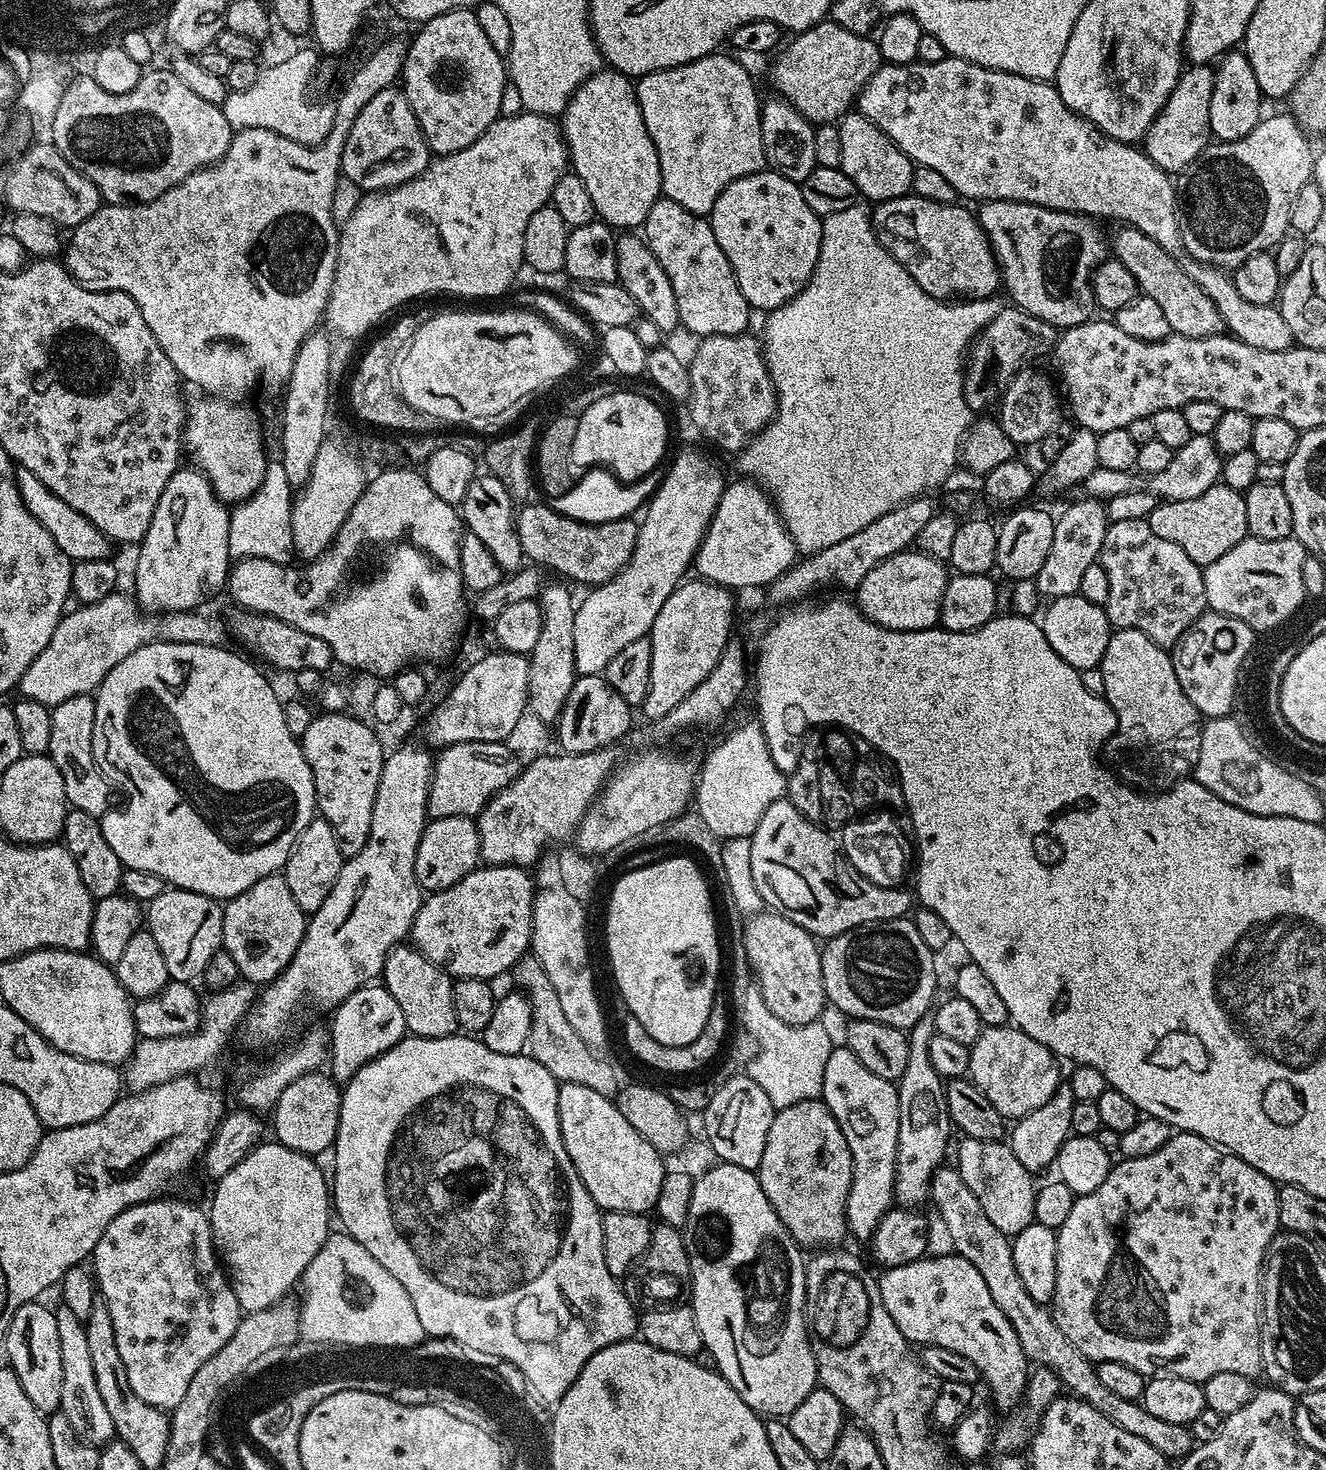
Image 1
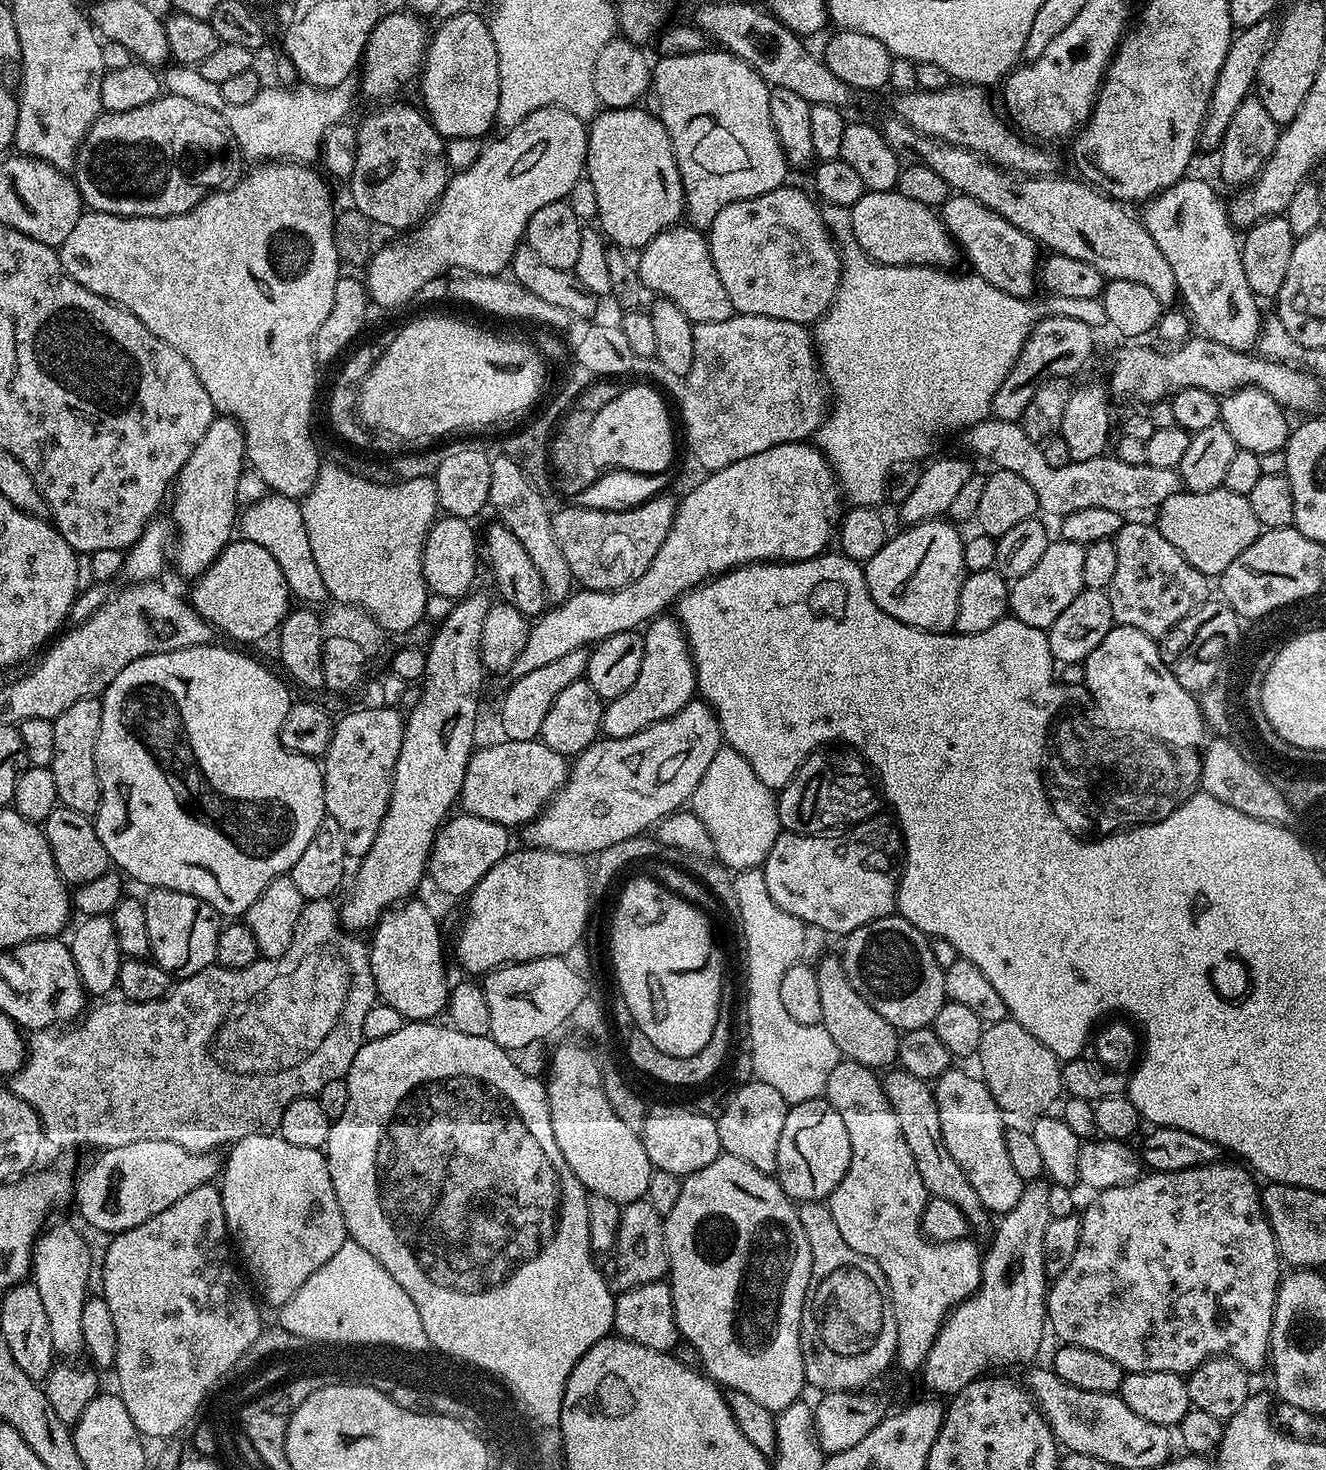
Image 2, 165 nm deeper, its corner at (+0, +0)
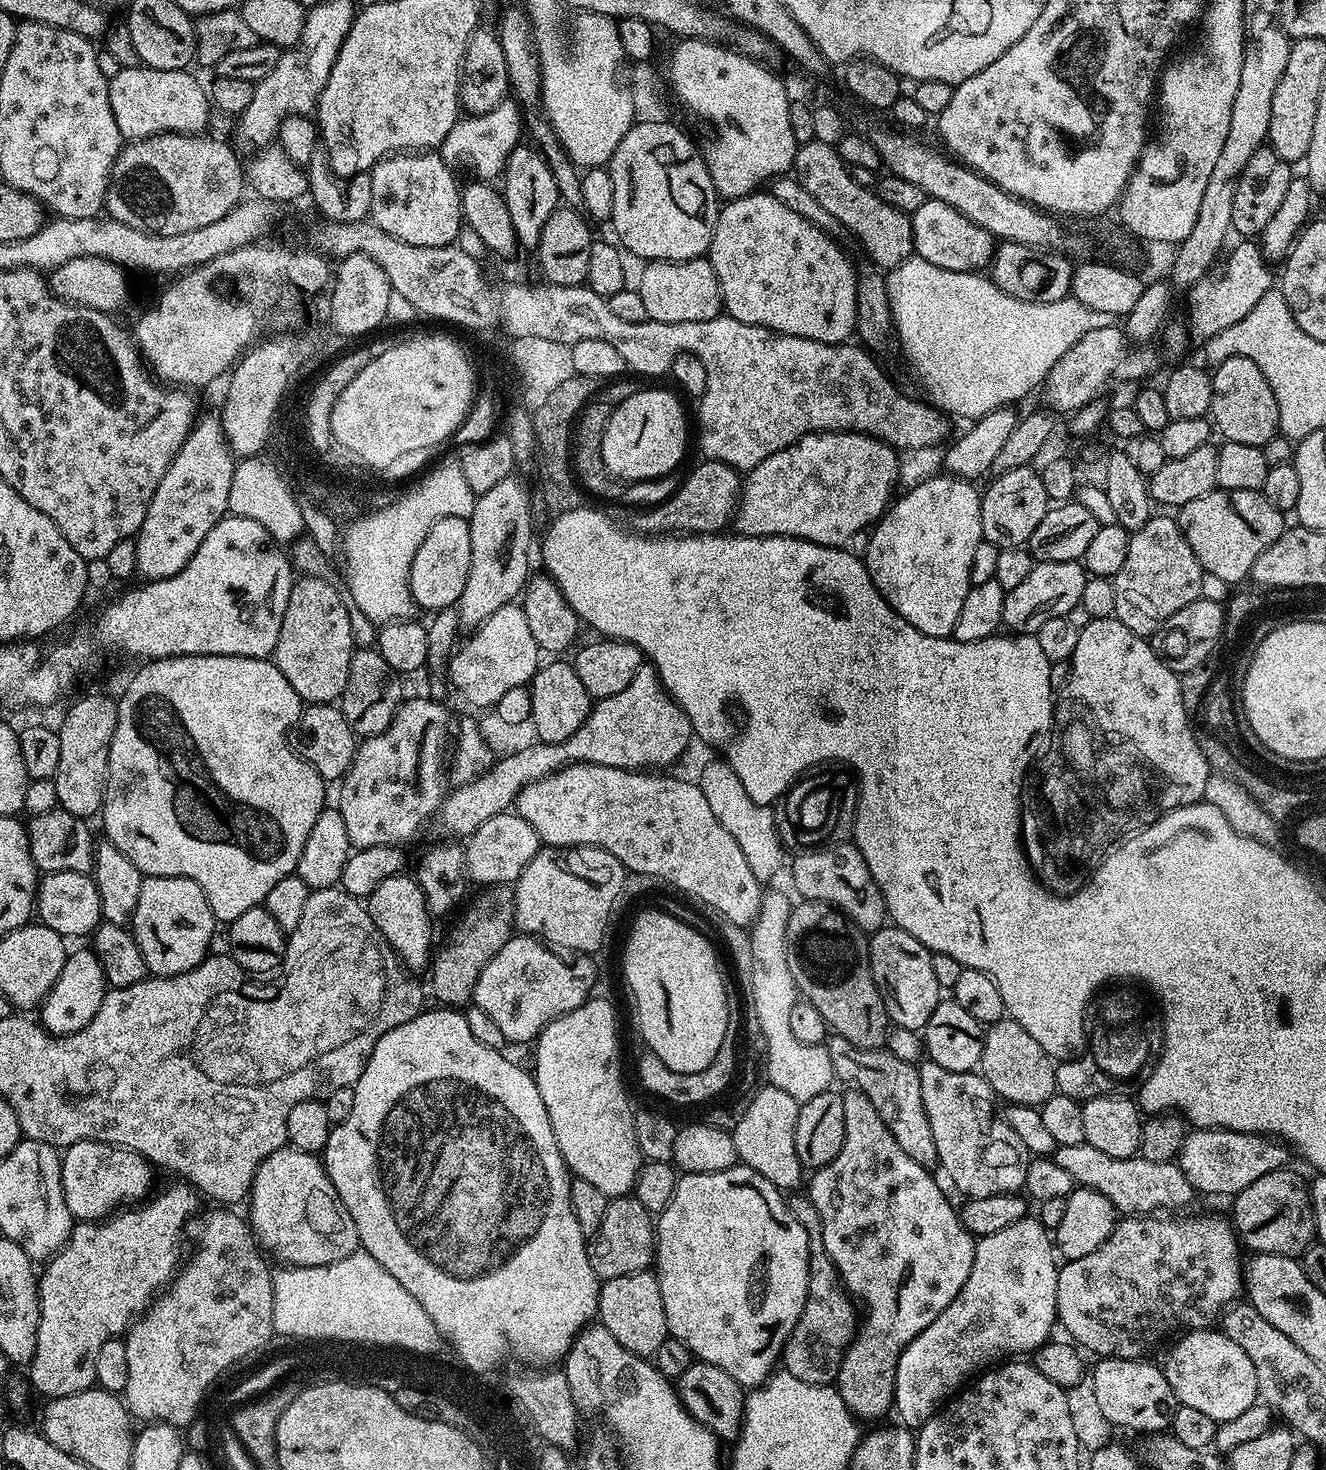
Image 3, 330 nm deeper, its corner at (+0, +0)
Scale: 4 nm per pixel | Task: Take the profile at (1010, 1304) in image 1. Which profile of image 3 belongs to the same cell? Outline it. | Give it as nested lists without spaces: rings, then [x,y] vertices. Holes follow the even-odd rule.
[[[835,1034],[829,1035],[826,1047],[832,1063],[832,1075],[844,1086],[854,1086],[855,1091],[866,1094],[870,1098],[874,1110],[878,1110],[878,1118],[886,1122],[886,1130],[894,1134],[894,1142],[902,1146],[914,1162],[932,1170],[937,1167],[934,1133],[930,1131],[930,1118],[926,1118],[926,1106],[922,1106],[922,1084],[920,1069],[910,1062],[902,1062],[902,1058],[894,1058],[887,1047],[863,1048],[854,1046],[854,1042],[846,1042],[846,1038]]]

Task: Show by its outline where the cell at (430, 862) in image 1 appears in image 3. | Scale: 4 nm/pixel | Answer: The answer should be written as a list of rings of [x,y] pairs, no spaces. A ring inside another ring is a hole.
[[[509,810],[494,818],[486,818],[486,822],[482,822],[482,826],[478,826],[478,830],[474,830],[472,835],[467,837],[464,848],[464,867],[467,875],[471,879],[473,876],[480,886],[512,886],[515,885],[516,879],[520,877],[522,870],[530,862],[530,858],[534,858],[534,854],[539,852],[541,847],[540,836],[534,830],[534,826],[530,826],[530,822],[526,822],[522,817],[516,815],[515,811]]]

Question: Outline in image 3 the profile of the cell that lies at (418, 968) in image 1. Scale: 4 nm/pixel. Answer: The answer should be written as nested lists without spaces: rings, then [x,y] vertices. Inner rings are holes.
[[[412,874],[391,876],[382,882],[366,897],[366,907],[370,918],[374,918],[374,926],[386,938],[386,942],[396,953],[399,963],[413,973],[429,967],[434,955],[432,944],[432,923],[434,917],[428,910],[428,903],[420,889],[420,881]]]

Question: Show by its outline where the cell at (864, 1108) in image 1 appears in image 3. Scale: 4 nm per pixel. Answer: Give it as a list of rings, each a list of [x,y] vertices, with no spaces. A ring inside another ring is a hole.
[[[855,1090],[845,1091],[843,1097],[844,1141],[842,1150],[838,1150],[838,1154],[829,1164],[824,1164],[811,1173],[812,1181],[808,1184],[806,1195],[812,1201],[814,1210],[818,1210],[818,1218],[822,1222],[822,1242],[826,1246],[826,1254],[832,1259],[833,1266],[836,1267],[840,1281],[861,1305],[864,1303],[868,1307],[868,1313],[865,1316],[863,1313],[862,1323],[857,1327],[852,1343],[844,1349],[844,1360],[840,1364],[840,1372],[836,1375],[834,1387],[839,1392],[842,1402],[846,1402],[846,1406],[852,1411],[853,1416],[861,1421],[876,1420],[887,1408],[889,1411],[893,1407],[894,1382],[898,1370],[898,1358],[902,1354],[902,1350],[906,1350],[910,1341],[918,1338],[918,1334],[922,1330],[926,1330],[926,1326],[930,1326],[930,1322],[934,1322],[934,1318],[938,1318],[938,1314],[942,1314],[942,1310],[946,1310],[946,1306],[950,1306],[950,1302],[958,1294],[958,1290],[962,1290],[966,1278],[970,1278],[970,1266],[974,1262],[976,1253],[976,1240],[965,1230],[964,1224],[960,1220],[959,1211],[955,1207],[952,1209],[951,1202],[944,1197],[943,1190],[936,1185],[936,1180],[932,1177],[933,1173],[918,1162],[914,1162],[914,1158],[910,1158],[910,1154],[906,1154],[902,1150],[902,1146],[898,1146],[898,1142],[894,1142],[894,1134],[890,1134],[890,1130],[886,1130],[886,1122],[882,1122],[882,1118],[878,1118],[878,1110],[874,1110],[870,1098],[866,1098],[866,1094]]]

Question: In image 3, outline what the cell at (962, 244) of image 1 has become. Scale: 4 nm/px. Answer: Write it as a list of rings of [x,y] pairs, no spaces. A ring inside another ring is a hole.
[[[814,139],[799,145],[794,175],[804,183],[806,190],[810,190],[810,194],[814,194],[814,198],[818,198],[818,202],[822,202],[825,210],[830,210],[830,214],[838,218],[845,233],[853,232],[860,239],[865,254],[877,264],[873,264],[877,269],[894,269],[913,255],[912,221],[909,213],[894,210],[894,206],[886,206],[872,188],[858,186],[833,145]]]

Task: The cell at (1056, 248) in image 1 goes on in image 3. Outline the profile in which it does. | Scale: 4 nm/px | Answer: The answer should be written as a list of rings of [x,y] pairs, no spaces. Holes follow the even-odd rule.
[[[925,198],[922,206],[910,213],[910,219],[912,247],[915,255],[926,258],[926,262],[934,262],[934,266],[942,266],[942,270],[955,272],[984,270],[991,265],[994,237],[982,230],[982,226],[974,226],[970,218],[958,214],[954,206],[946,206],[946,202]]]

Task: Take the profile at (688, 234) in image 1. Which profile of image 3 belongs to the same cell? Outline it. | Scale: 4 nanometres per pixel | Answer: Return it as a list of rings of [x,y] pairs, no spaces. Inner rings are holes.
[[[707,258],[699,260],[654,260],[643,265],[638,291],[654,322],[706,322],[721,315],[720,283]]]

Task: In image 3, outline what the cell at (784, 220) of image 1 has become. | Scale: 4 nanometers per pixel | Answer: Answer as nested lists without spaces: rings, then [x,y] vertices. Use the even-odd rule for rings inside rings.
[[[757,190],[751,196],[739,196],[736,200],[727,201],[720,209],[720,216],[716,220],[712,241],[706,253],[706,258],[714,266],[714,274],[720,283],[723,311],[738,322],[769,328],[771,332],[781,332],[798,338],[810,338],[814,342],[826,342],[827,344],[845,343],[856,331],[856,278],[858,272],[857,269],[852,269],[851,258],[836,244],[839,243],[833,237],[827,236],[818,226],[814,226],[806,218],[802,218],[802,214],[794,214],[794,210],[782,206],[782,202],[778,202],[778,198],[774,198],[767,191]]]

